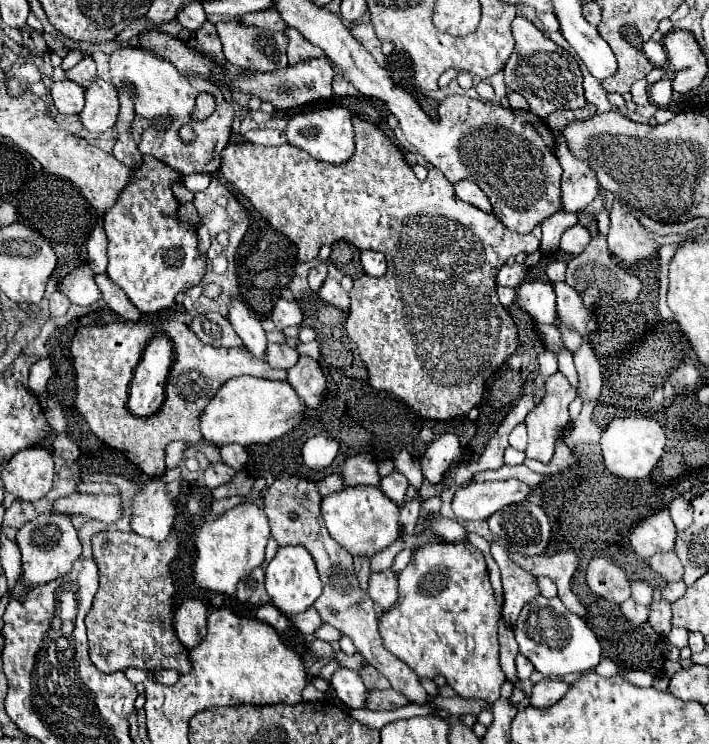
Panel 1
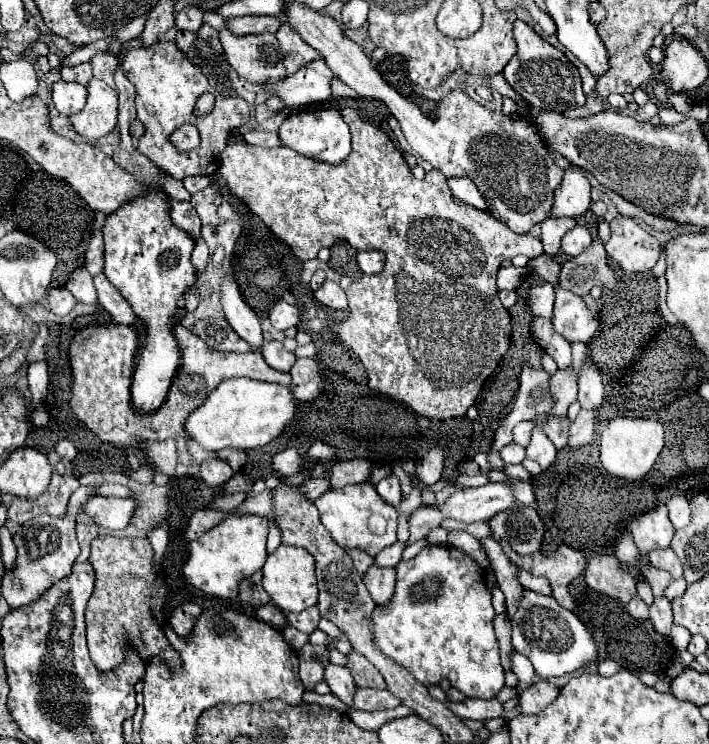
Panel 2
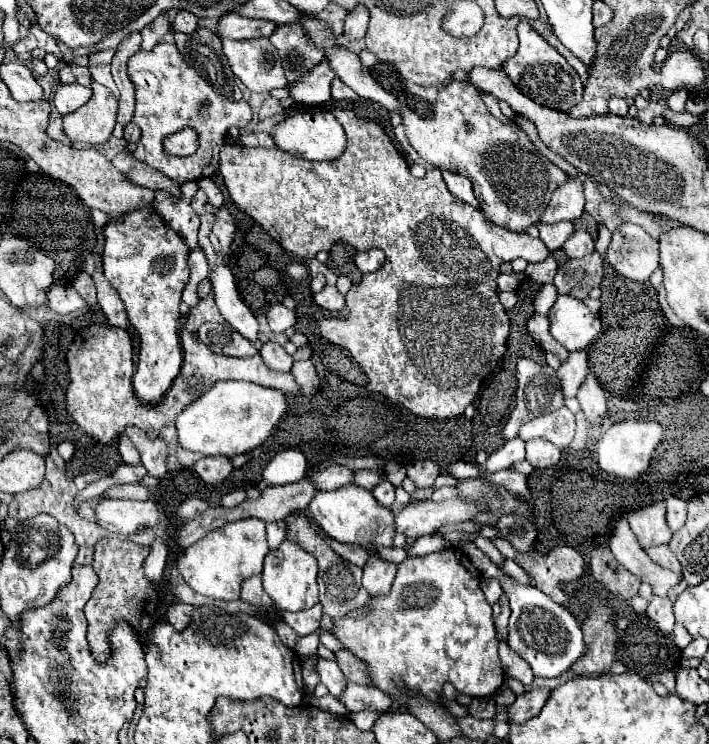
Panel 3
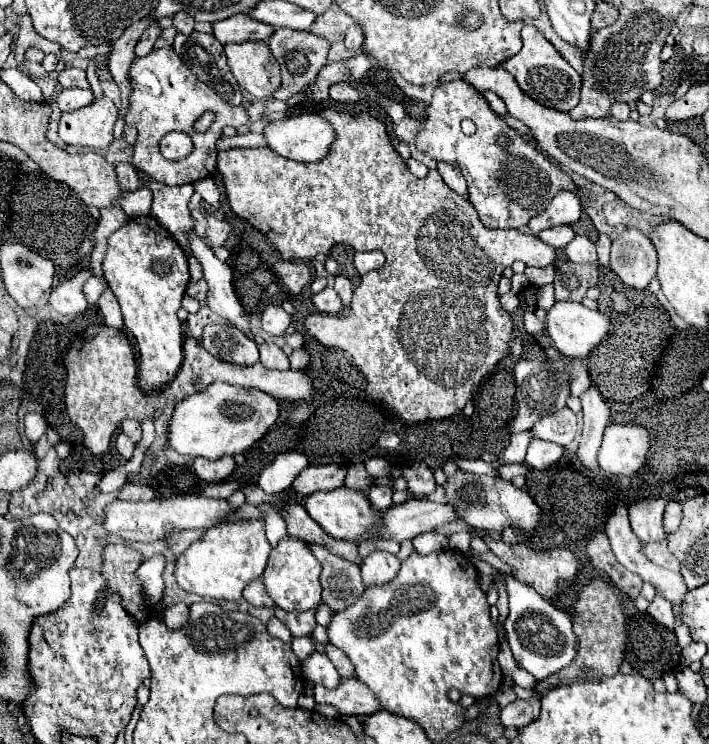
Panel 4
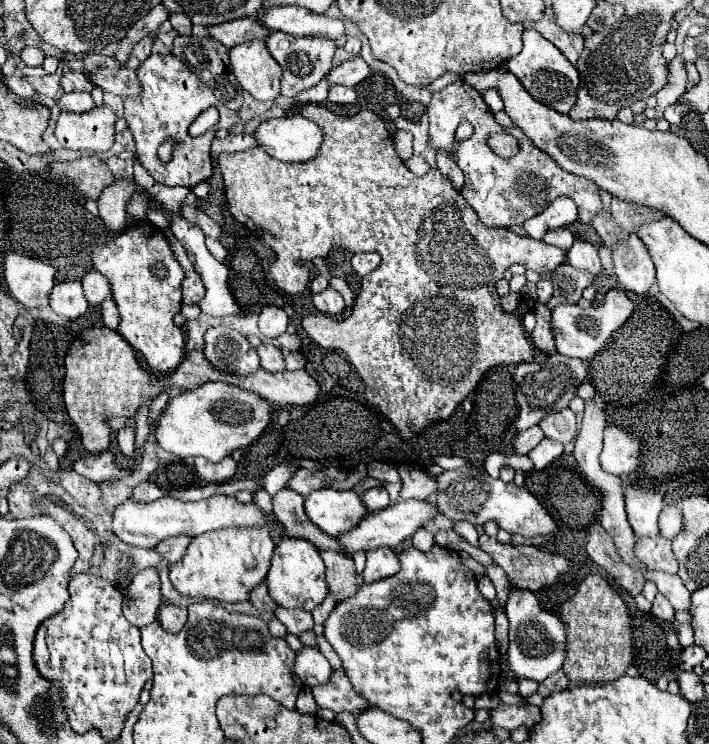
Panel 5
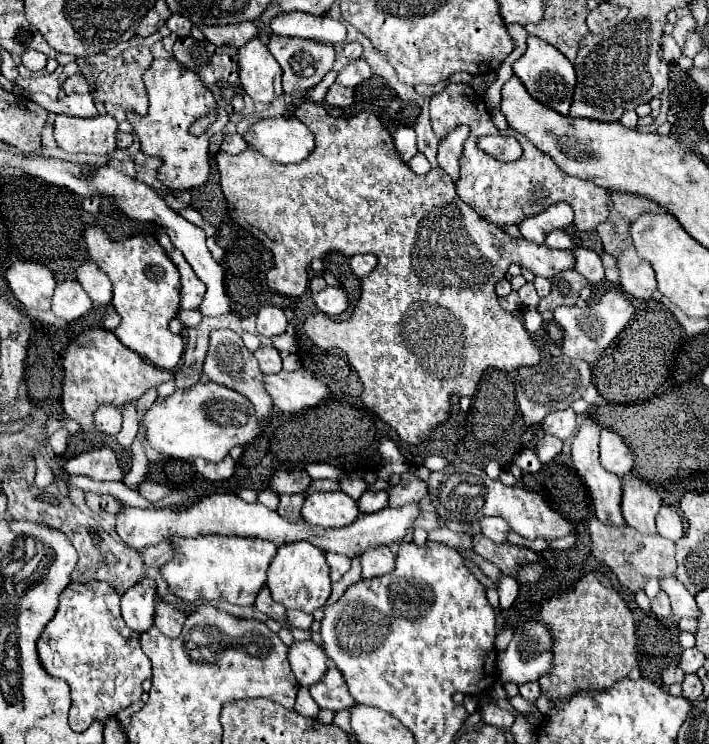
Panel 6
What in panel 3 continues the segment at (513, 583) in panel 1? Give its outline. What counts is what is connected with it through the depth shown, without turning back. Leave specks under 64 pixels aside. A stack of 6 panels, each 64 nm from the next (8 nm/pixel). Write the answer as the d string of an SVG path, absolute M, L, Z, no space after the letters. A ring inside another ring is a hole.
M478 536L478 538L474 540L474 544L476 544L476 546L478 546L478 548L480 548L480 550L482 550L486 556L490 556L490 560L494 560L494 564L498 564L498 566L500 566L500 564L504 562L504 558L500 556L500 552L498 552L498 550L492 546L492 542L490 542L488 538Z

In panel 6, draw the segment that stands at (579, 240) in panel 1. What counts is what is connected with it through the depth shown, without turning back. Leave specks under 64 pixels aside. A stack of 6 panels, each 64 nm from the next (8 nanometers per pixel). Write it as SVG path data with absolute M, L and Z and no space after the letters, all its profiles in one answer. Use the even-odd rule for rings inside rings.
M578 248L574 252L574 256L576 256L576 266L574 268L588 280L588 284L596 286L596 284L602 284L606 280L602 260L596 252L586 250L586 248Z

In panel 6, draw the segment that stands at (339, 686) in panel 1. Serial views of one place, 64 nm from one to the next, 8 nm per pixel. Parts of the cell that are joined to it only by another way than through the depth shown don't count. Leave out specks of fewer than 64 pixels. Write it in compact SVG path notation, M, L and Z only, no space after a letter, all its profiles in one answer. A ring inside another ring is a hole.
M294 640L294 644L288 648L288 660L300 686L312 686L324 676L328 668L322 648L312 640Z

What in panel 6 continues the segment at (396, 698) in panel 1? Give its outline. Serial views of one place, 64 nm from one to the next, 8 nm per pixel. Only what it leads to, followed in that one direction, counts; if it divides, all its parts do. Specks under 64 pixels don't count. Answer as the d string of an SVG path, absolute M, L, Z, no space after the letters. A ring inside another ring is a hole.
M328 668L326 674L322 676L322 680L310 686L310 694L320 708L328 708L332 712L346 710L356 704L348 692L346 682L342 680L342 674L338 672L338 668Z

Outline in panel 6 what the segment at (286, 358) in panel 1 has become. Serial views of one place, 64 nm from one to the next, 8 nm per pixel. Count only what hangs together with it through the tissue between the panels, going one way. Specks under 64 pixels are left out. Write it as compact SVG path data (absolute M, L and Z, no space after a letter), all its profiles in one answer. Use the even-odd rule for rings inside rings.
M260 346L256 352L254 352L254 358L258 360L260 364L260 370L264 374L278 374L282 370L282 360L280 360L280 354L276 348L272 346Z

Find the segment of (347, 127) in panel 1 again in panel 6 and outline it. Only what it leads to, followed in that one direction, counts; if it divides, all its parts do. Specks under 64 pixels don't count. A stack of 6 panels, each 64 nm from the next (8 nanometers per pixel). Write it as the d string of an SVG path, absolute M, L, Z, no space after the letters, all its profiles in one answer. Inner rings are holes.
M296 118L258 120L248 128L244 140L248 148L278 164L300 162L314 148L312 132Z

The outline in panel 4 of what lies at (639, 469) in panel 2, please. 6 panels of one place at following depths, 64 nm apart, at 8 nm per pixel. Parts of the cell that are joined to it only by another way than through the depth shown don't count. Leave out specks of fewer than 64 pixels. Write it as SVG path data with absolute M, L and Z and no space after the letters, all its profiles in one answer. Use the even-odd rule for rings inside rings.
M610 424L598 452L600 470L608 476L632 476L644 466L644 456L654 432L642 426Z

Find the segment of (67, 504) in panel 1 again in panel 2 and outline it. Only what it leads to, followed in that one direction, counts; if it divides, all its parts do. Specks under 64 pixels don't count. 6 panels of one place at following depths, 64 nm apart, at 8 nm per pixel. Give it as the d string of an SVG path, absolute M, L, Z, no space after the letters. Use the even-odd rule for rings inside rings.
M94 496L88 500L84 506L84 512L102 528L106 530L124 530L136 508L140 508L138 500L134 498L104 498L104 496Z

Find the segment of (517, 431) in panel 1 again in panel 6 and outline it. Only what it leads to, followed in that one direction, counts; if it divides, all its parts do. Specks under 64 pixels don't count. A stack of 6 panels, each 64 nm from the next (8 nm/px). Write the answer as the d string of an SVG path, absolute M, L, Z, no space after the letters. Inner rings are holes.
M572 408L568 410L558 410L558 412L552 412L544 418L542 422L544 426L544 432L546 434L552 434L552 436L558 436L562 440L570 438L576 430L576 414Z

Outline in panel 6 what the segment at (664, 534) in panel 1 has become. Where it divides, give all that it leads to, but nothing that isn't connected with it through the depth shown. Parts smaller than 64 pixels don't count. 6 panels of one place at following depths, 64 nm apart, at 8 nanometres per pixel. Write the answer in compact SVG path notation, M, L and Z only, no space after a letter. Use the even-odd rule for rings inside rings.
M624 476L620 508L628 526L642 534L656 534L654 518L660 510L660 496L646 482L636 476Z

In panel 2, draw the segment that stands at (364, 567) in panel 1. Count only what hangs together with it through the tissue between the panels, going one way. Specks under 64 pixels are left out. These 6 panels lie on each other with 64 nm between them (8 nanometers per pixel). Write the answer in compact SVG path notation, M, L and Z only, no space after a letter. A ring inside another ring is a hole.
M352 548L352 550L346 550L348 556L354 560L354 568L360 572L360 576L364 576L364 572L374 564L374 558L368 556L366 552L358 550L358 548Z

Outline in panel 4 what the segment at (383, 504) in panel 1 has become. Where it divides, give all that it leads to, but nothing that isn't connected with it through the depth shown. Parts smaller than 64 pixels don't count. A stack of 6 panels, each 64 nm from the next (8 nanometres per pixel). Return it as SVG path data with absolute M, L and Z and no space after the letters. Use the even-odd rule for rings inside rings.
M344 486L338 490L310 494L304 500L304 508L312 516L312 520L316 520L322 526L326 534L330 534L332 538L340 538L340 540L358 540L358 536L362 536L362 532L366 532L366 528L370 528L370 524L374 524L374 520L378 520L380 516L368 504L368 498L364 492L344 488Z

